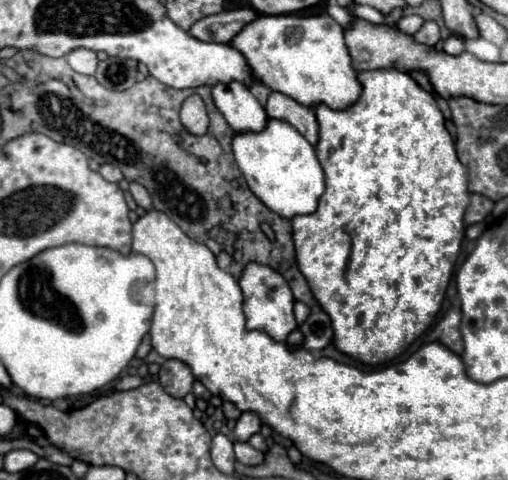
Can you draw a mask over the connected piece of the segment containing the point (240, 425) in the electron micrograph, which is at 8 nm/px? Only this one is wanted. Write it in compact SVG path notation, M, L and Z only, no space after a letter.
M246 411L240 415L238 423L236 423L236 441L248 441L254 433L260 433L260 427L262 427L262 421L256 413L252 411Z

